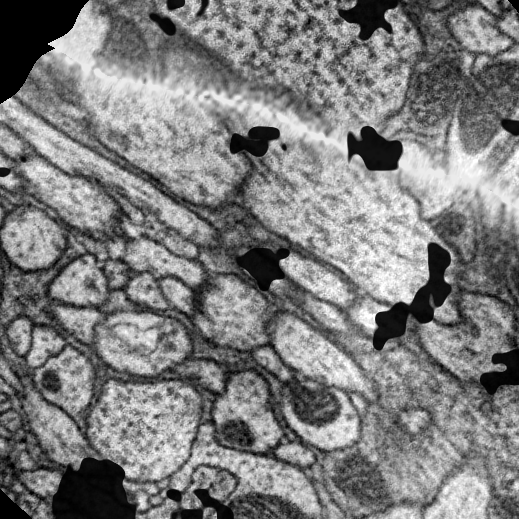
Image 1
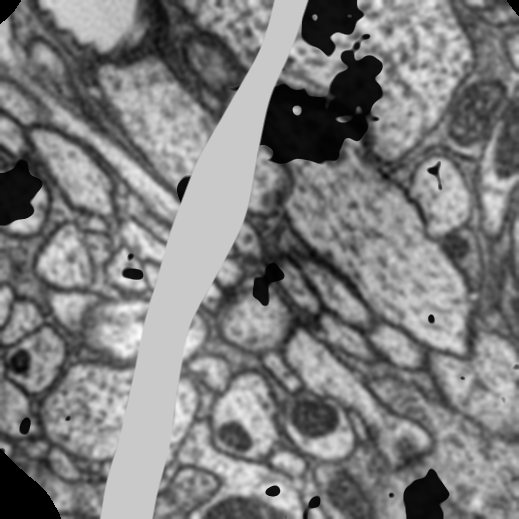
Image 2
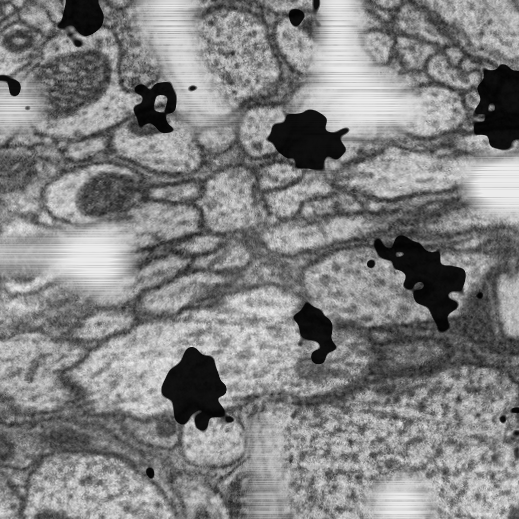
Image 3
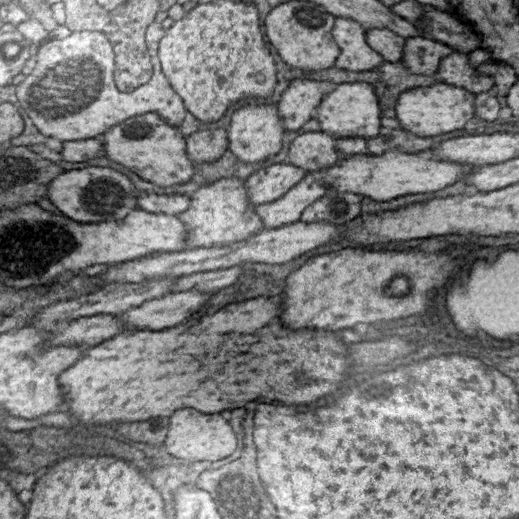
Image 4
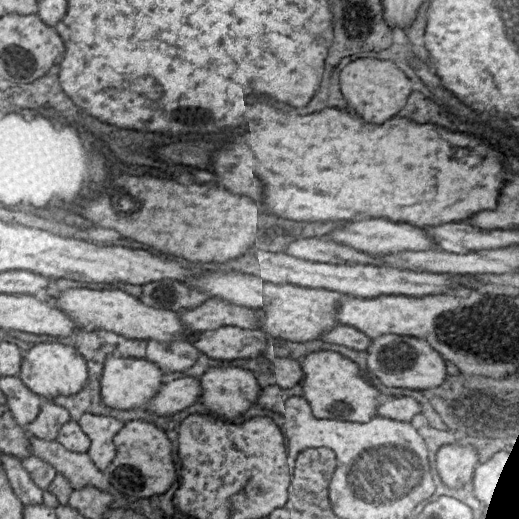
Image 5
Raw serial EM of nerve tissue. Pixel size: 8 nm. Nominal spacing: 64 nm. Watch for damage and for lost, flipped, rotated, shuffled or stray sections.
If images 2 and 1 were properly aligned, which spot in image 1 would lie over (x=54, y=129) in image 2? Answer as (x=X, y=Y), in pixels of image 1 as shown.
(x=57, y=165)

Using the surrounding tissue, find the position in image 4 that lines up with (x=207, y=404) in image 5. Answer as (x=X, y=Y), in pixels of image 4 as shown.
(x=261, y=114)

